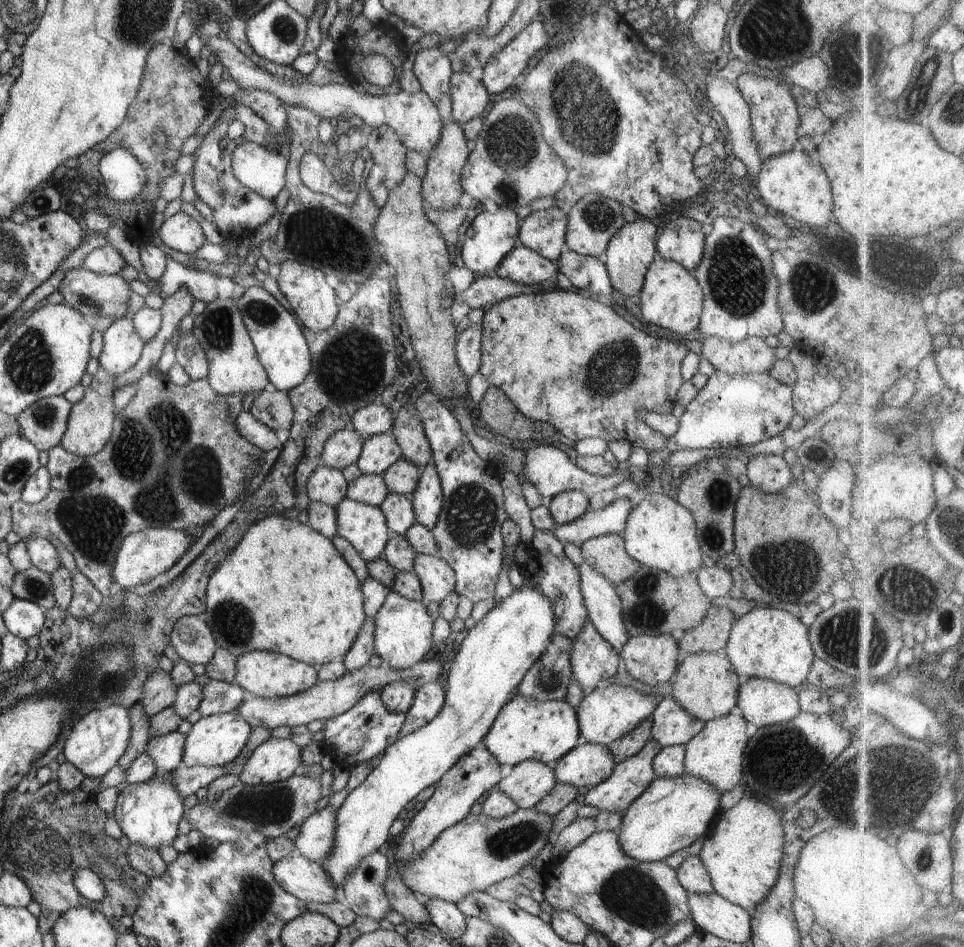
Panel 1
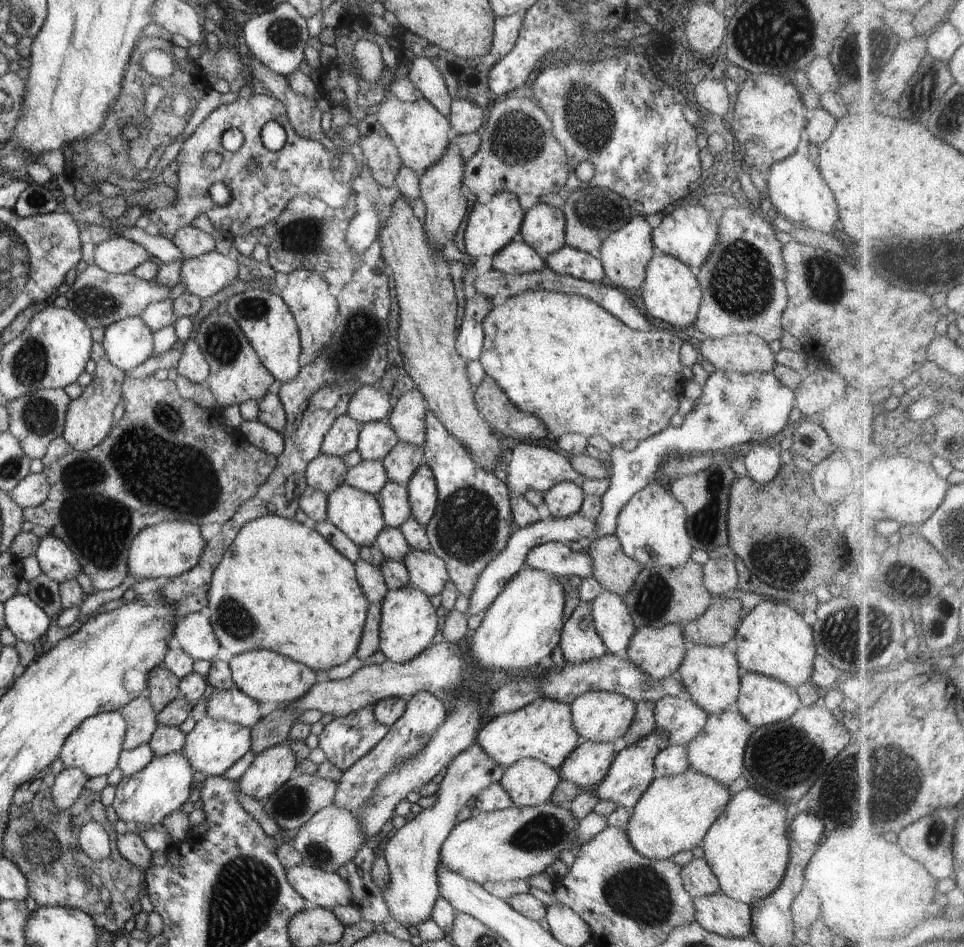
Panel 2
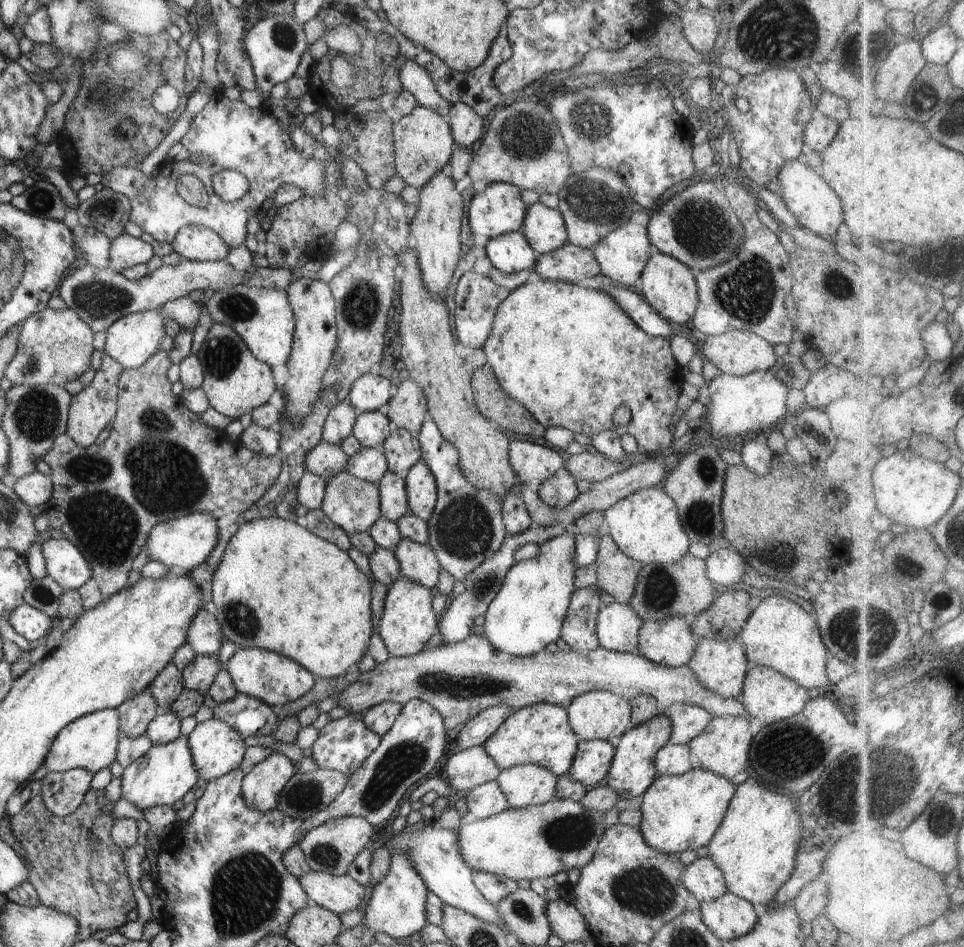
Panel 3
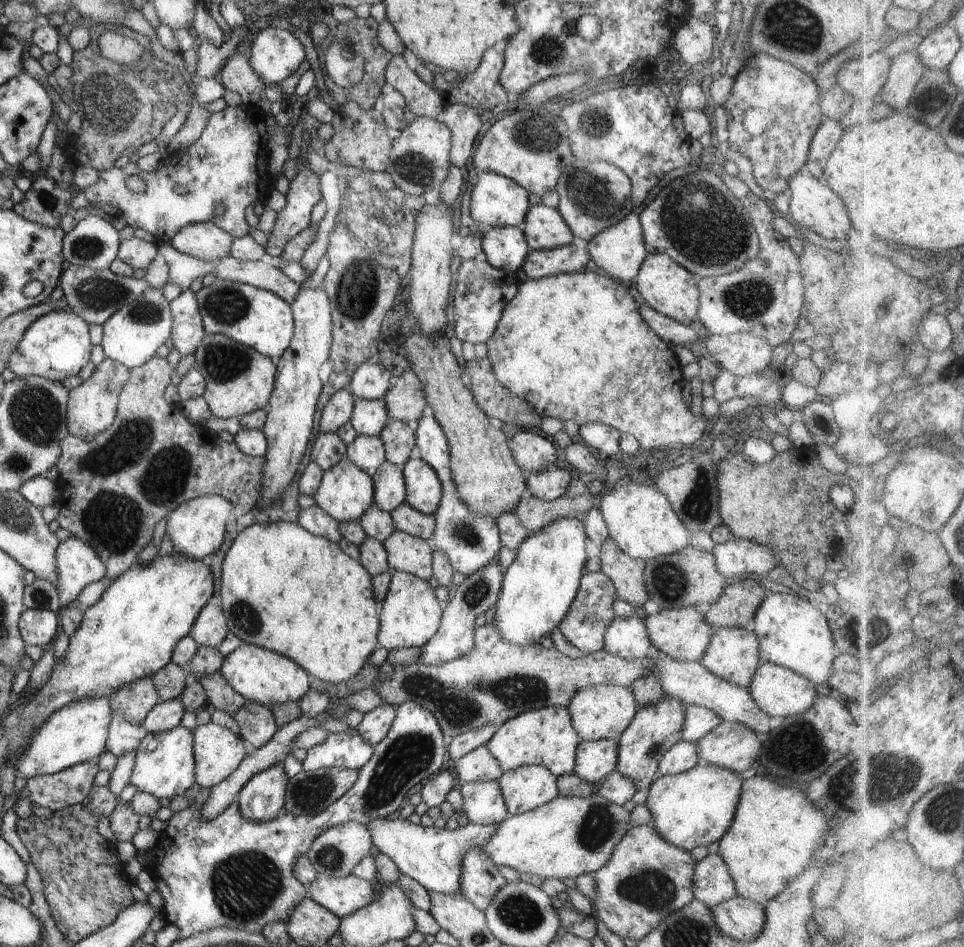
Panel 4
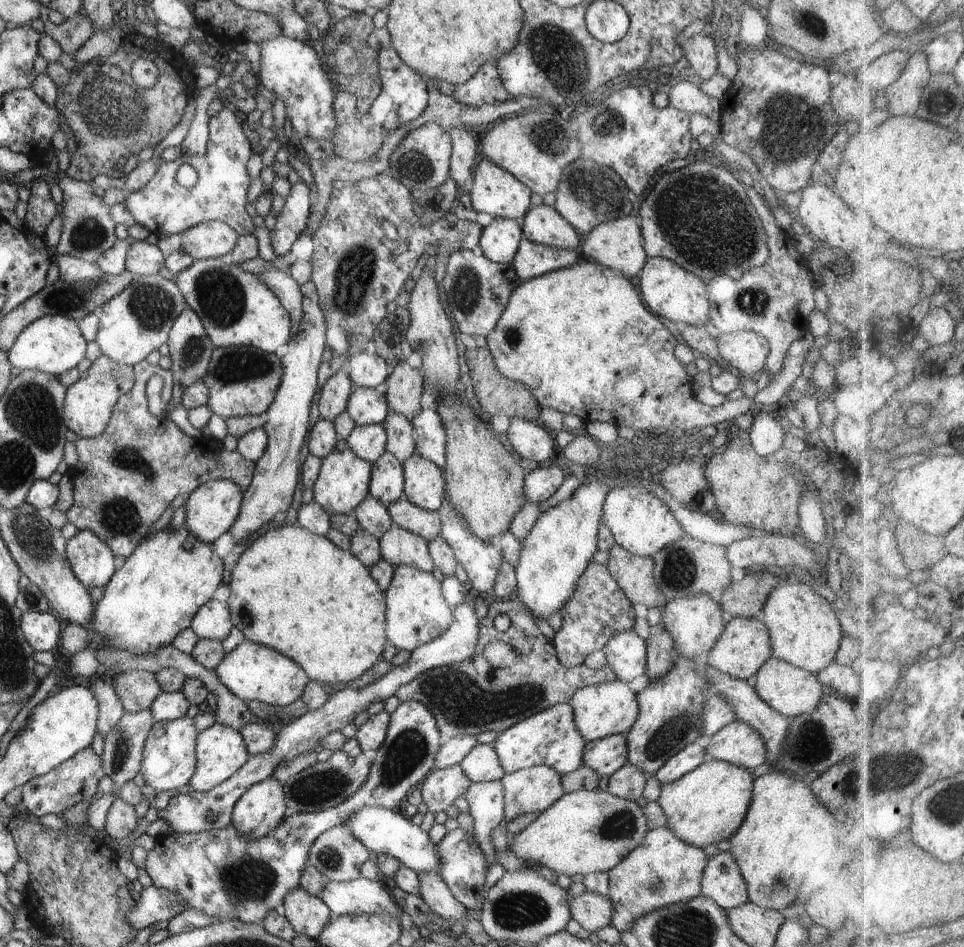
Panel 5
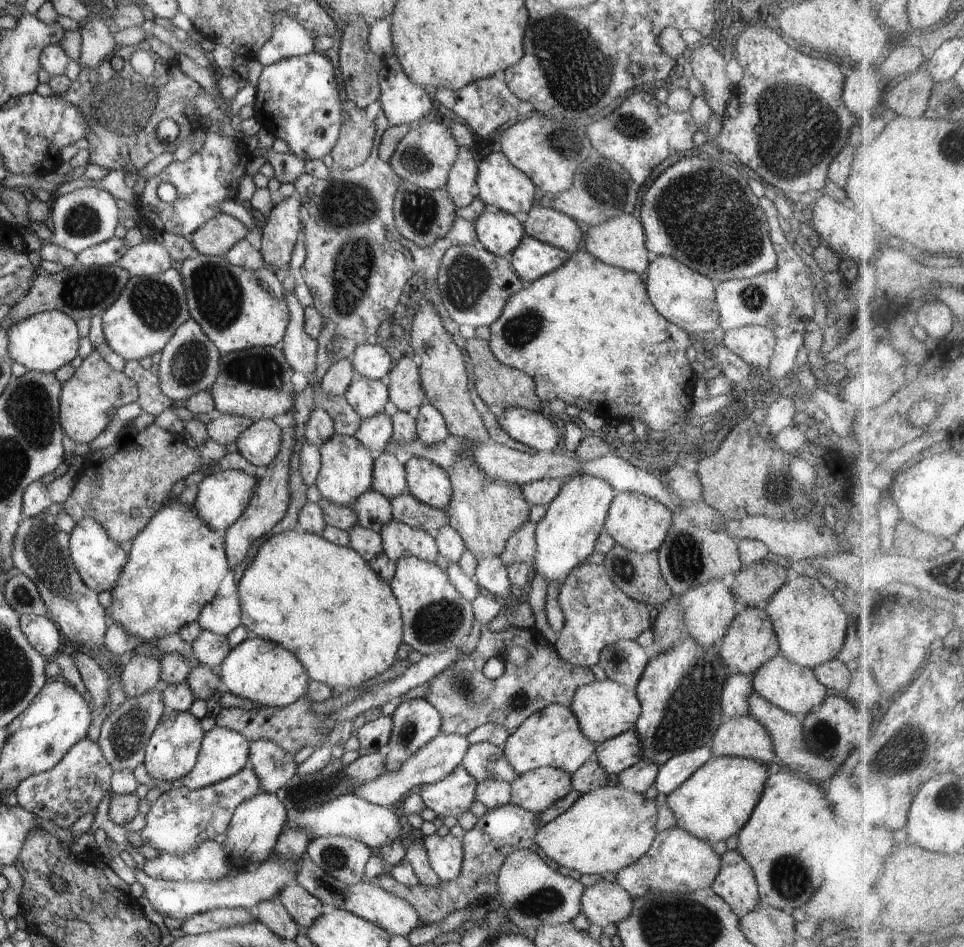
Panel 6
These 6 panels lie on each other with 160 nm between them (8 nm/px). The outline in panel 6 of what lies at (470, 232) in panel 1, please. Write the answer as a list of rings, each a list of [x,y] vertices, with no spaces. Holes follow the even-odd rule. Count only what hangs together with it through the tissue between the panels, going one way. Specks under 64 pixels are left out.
[[[494,151],[477,164],[478,196],[500,211],[518,214],[533,207],[535,184],[506,155]]]

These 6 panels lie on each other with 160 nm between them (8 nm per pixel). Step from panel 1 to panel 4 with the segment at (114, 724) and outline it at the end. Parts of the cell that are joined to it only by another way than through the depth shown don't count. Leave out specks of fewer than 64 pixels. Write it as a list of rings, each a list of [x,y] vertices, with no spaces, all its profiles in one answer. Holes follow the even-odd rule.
[[[108,697],[84,699],[56,711],[32,735],[30,747],[15,762],[16,776],[20,774],[29,779],[38,775],[53,775],[84,761],[96,761],[105,748],[112,715]]]

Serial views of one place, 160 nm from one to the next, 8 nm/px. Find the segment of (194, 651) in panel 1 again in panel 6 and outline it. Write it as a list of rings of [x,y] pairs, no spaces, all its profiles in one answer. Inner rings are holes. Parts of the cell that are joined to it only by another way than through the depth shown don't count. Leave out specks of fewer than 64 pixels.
[[[238,591],[230,596],[216,595],[212,602],[204,605],[197,621],[206,630],[227,635],[243,624],[242,609]]]

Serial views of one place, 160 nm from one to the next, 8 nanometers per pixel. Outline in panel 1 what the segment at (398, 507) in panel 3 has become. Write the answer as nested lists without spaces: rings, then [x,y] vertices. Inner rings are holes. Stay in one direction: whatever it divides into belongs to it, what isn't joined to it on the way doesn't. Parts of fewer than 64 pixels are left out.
[[[389,492],[379,507],[392,534],[404,535],[416,523],[410,496]]]

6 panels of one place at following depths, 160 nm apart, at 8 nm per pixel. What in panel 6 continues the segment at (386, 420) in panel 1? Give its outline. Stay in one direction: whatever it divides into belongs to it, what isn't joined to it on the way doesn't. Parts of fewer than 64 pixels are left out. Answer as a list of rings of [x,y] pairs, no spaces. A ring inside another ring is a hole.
[[[360,343],[351,356],[357,377],[382,379],[392,370],[390,354],[379,344]]]

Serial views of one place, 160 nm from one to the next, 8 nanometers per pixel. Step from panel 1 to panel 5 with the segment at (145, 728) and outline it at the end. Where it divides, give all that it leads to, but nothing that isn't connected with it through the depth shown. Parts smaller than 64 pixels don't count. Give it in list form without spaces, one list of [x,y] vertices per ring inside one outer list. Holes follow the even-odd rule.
[[[134,669],[117,674],[112,679],[125,712],[135,713],[149,706],[163,692],[154,673]]]

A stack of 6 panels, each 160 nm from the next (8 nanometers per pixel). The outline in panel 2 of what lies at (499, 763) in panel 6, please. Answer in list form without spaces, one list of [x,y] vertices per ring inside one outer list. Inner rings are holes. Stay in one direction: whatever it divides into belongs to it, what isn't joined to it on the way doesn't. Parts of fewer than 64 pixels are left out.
[[[474,741],[472,746],[455,756],[446,767],[446,775],[438,787],[438,800],[434,807],[414,816],[390,838],[384,846],[390,880],[388,886],[381,889],[381,893],[390,909],[392,920],[405,927],[417,927],[431,918],[431,910],[439,897],[437,868],[441,864],[441,846],[456,826],[456,814],[472,796],[498,783],[503,774],[500,765]]]

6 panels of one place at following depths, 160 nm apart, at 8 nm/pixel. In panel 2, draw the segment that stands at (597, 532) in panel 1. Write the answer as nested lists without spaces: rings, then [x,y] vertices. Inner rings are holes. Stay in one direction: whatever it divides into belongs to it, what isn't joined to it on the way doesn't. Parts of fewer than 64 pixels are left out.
[[[574,513],[565,517],[553,517],[550,515],[544,520],[538,519],[536,522],[525,527],[518,527],[508,539],[504,550],[494,557],[486,568],[478,575],[474,592],[469,596],[469,607],[465,612],[467,618],[473,614],[482,614],[492,601],[502,592],[504,585],[517,573],[526,568],[525,558],[528,551],[535,546],[547,542],[561,542],[568,545],[569,542],[585,541],[595,531],[597,518],[588,519],[584,515]]]

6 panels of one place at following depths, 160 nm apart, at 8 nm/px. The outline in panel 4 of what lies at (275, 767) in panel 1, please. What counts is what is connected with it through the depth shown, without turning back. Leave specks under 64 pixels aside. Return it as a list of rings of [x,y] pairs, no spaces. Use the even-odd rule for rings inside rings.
[[[276,763],[274,766],[259,772],[256,776],[253,776],[237,794],[237,803],[239,813],[249,821],[255,823],[267,823],[272,819],[275,819],[282,806],[286,802],[287,782],[289,776],[284,773],[282,763]]]

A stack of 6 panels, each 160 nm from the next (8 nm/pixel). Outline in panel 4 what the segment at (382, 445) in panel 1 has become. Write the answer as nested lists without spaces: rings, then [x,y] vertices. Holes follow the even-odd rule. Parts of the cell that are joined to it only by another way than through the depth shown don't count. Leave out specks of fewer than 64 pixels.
[[[355,399],[349,423],[358,435],[379,435],[388,424],[389,414],[384,399]]]

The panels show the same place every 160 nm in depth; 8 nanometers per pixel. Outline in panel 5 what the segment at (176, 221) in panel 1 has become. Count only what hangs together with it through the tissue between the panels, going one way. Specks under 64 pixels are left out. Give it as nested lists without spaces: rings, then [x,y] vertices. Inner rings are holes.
[[[210,221],[172,236],[154,238],[153,242],[165,257],[179,250],[198,260],[223,257],[236,246],[238,237],[239,234],[229,224]]]

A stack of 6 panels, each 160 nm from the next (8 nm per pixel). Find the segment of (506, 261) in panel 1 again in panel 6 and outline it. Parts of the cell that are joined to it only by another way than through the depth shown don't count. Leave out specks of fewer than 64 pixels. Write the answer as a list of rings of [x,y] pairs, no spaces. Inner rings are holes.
[[[483,212],[473,223],[477,240],[488,252],[509,257],[526,234],[524,225],[509,212]]]

